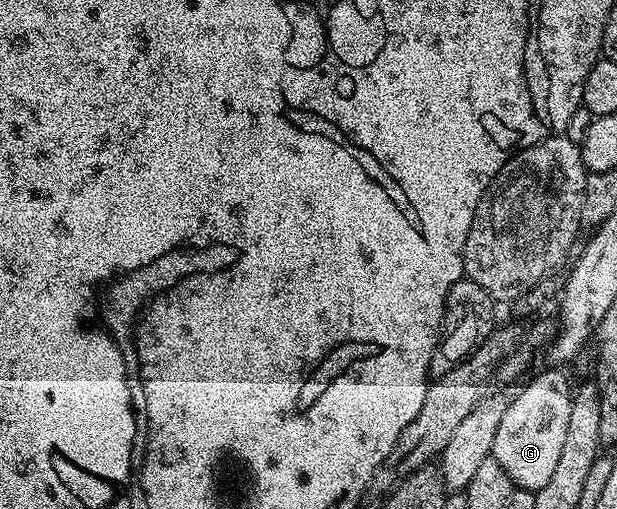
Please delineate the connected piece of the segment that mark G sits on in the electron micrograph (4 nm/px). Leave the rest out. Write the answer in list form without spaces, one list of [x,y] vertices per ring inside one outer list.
[[[551,368],[544,374],[539,374],[516,398],[512,397],[507,404],[505,416],[501,416],[501,424],[497,428],[497,436],[493,440],[491,457],[505,468],[505,472],[510,476],[512,482],[521,490],[537,491],[545,488],[549,484],[549,479],[557,469],[557,460],[561,456],[561,447],[565,444],[565,432],[569,425],[569,412],[573,401],[573,385],[562,374],[562,369]]]

